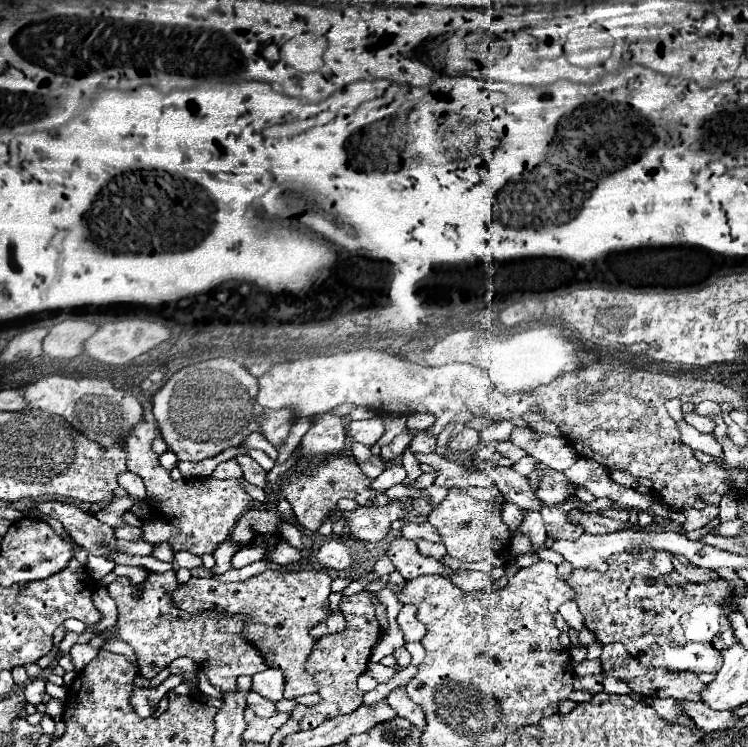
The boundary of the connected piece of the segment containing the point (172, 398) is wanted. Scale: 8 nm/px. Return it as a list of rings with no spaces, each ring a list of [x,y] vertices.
[[[218,357],[218,359],[188,365],[178,373],[174,373],[166,381],[166,385],[158,389],[156,395],[152,397],[152,407],[154,407],[152,411],[158,421],[162,439],[166,441],[168,449],[178,455],[178,461],[202,461],[206,457],[218,455],[228,447],[240,447],[244,443],[244,437],[250,435],[252,431],[262,433],[266,439],[270,439],[270,443],[274,443],[274,447],[280,447],[288,439],[292,421],[296,417],[294,409],[292,407],[278,409],[278,411],[262,409],[256,403],[256,393],[258,393],[258,381],[254,375],[250,375],[246,367],[242,367],[234,359]]]

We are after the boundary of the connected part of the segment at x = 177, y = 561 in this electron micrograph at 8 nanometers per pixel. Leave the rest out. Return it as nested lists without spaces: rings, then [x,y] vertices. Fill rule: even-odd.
[[[176,553],[174,561],[172,561],[172,567],[174,567],[174,571],[178,571],[182,567],[188,567],[188,569],[202,567],[202,559],[196,557],[196,555],[192,555],[192,553]]]

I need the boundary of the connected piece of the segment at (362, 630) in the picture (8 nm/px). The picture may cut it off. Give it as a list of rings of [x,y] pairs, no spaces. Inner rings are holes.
[[[360,591],[356,595],[342,597],[340,611],[346,617],[346,629],[342,633],[318,639],[312,649],[310,659],[306,661],[306,669],[314,675],[314,681],[318,683],[320,703],[310,707],[310,711],[300,719],[302,731],[310,731],[310,729],[322,725],[326,719],[346,715],[350,711],[356,711],[362,705],[364,693],[358,689],[356,679],[360,673],[366,671],[370,653],[382,637],[382,629],[376,619],[376,605],[372,603],[370,591]]]

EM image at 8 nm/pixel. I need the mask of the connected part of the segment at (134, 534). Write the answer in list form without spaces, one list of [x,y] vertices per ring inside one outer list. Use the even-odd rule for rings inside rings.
[[[122,525],[122,527],[116,527],[114,531],[116,531],[116,537],[124,539],[124,541],[140,541],[142,539],[142,529],[138,529],[138,527]]]

